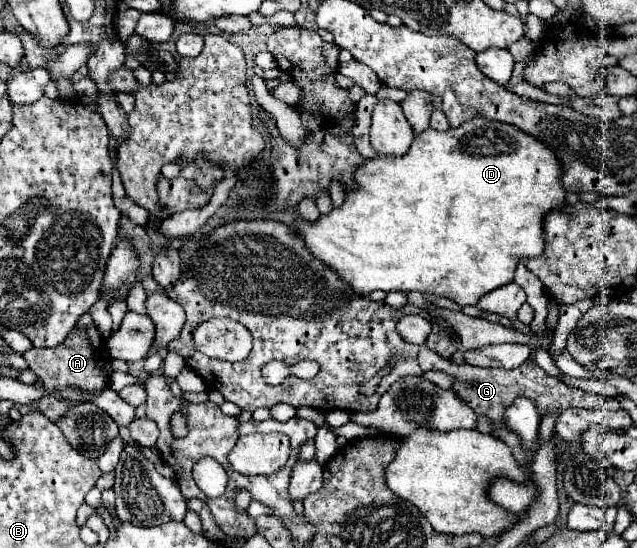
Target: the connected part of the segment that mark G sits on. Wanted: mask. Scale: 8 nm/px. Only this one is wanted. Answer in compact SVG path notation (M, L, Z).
M420 345L420 355L418 355L418 363L422 371L446 371L454 377L452 389L456 391L456 395L466 401L478 415L486 415L492 419L492 423L498 427L502 425L502 415L504 415L504 407L508 407L516 397L526 395L530 399L536 401L538 405L538 413L546 415L554 409L568 409L568 407L584 407L584 409L598 409L602 407L602 403L606 401L600 395L594 393L586 393L582 389L574 389L568 387L566 383L562 383L558 377L548 375L544 369L540 369L532 359L528 363L524 363L518 369L506 371L506 369L480 369L480 367L472 367L472 365L456 365L454 361L442 359L440 355L436 355L434 351L430 351L426 345Z

